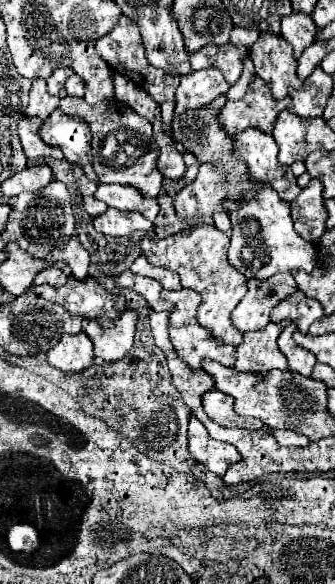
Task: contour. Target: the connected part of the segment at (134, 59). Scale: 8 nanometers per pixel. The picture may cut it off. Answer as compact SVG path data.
M120 17L118 25L102 35L98 41L96 41L96 51L98 55L118 73L130 77L138 87L142 87L160 107L162 107L162 127L166 133L170 133L170 121L174 117L174 91L180 83L180 75L170 75L166 71L160 71L156 67L152 67L146 59L146 53L144 53L144 45L142 45L142 39L140 39L140 31L136 27L136 23L132 23L132 19L128 17Z

